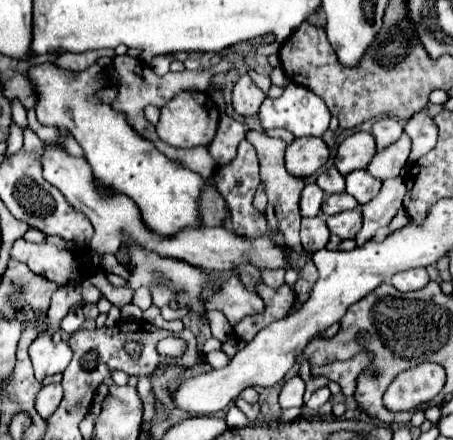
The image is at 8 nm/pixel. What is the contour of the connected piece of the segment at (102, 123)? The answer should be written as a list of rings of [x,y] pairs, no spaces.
[[[52,62],[32,66],[26,74],[36,84],[38,122],[66,128],[84,148],[96,182],[100,186],[112,186],[132,198],[148,228],[158,230],[160,234],[176,234],[186,226],[200,226],[196,200],[204,186],[202,176],[170,162],[154,148],[154,144],[144,142],[144,138],[126,124],[122,114],[116,114],[108,104],[100,104],[94,98],[94,92],[104,86],[102,72],[104,70],[98,64],[82,72],[60,70]]]

